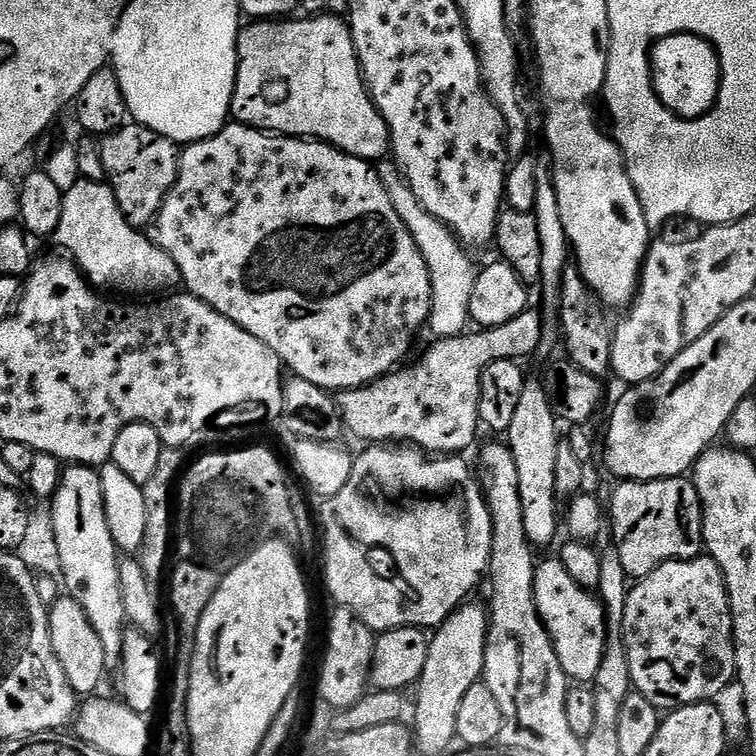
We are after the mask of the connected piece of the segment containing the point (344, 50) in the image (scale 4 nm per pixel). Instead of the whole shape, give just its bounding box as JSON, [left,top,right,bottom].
[232,14,392,162]

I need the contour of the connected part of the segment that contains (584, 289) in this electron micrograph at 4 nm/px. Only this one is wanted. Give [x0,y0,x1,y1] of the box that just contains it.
[558,266,614,378]

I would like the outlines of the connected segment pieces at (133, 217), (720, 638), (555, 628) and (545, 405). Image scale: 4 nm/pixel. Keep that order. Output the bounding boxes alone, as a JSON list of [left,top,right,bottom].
[[99,122,180,229],[624,558,736,710],[534,558,608,682],[506,379,562,546]]

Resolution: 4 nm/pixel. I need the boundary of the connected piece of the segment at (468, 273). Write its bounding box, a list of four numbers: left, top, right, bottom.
[378,163,478,338]

